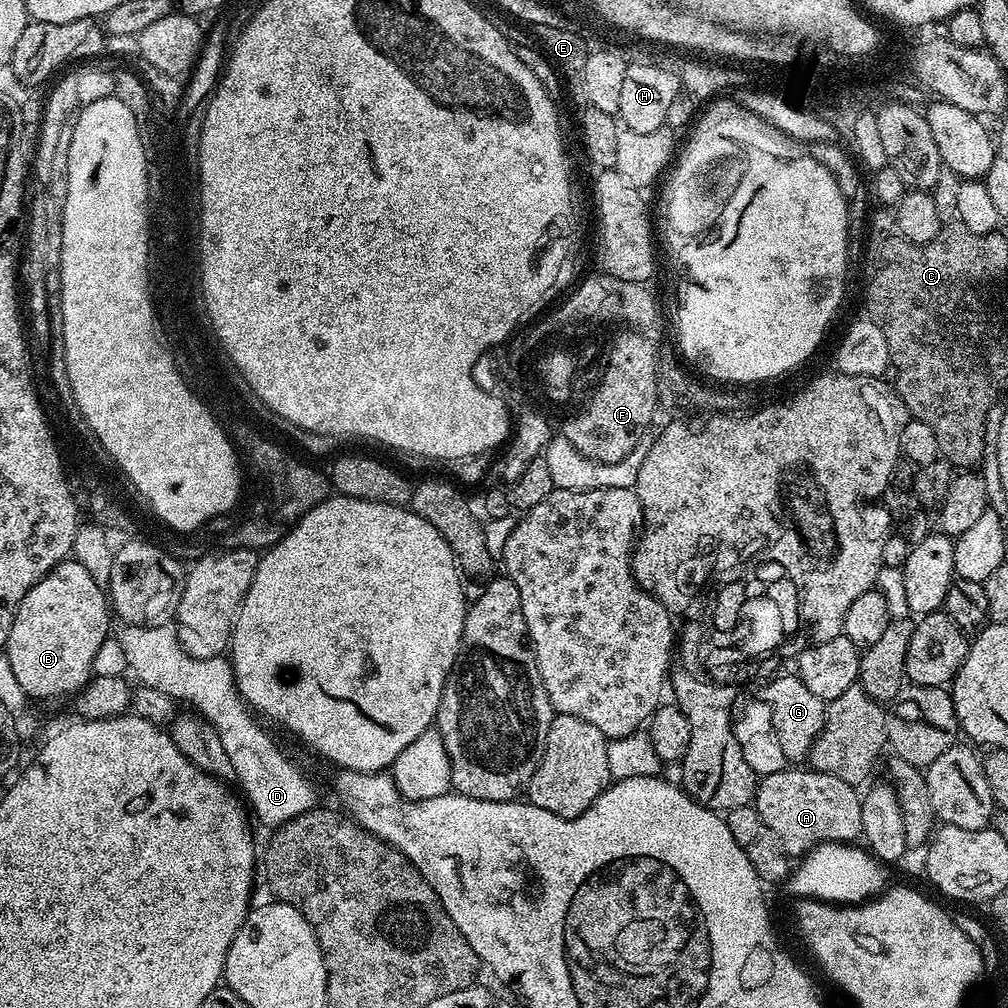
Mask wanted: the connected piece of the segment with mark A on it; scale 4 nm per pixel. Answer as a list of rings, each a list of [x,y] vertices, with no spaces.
[[[789,766],[778,770],[778,774],[759,777],[754,807],[789,857],[803,858],[819,844],[852,844],[861,839],[861,797],[853,785],[834,778],[834,774]]]

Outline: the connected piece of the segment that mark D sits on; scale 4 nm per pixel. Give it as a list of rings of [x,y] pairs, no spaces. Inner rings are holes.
[[[129,624],[121,628],[118,639],[126,656],[127,671],[133,672],[143,687],[162,690],[162,694],[169,696],[173,702],[185,700],[193,704],[197,708],[193,709],[203,719],[209,720],[214,730],[218,730],[218,739],[230,757],[230,766],[234,766],[235,783],[240,783],[239,791],[255,819],[257,816],[268,830],[275,830],[290,822],[290,818],[317,807],[315,786],[252,721],[253,713],[236,689],[232,662],[227,655],[194,658],[186,654],[172,626],[145,628]]]

